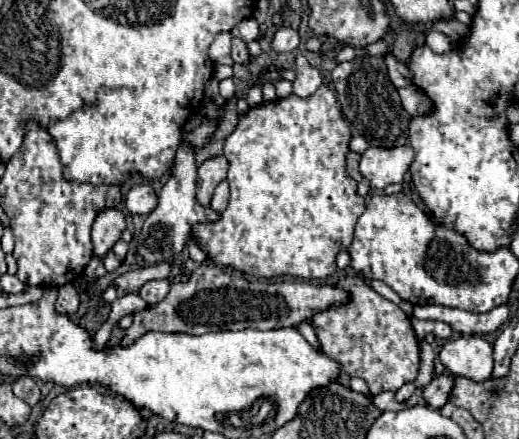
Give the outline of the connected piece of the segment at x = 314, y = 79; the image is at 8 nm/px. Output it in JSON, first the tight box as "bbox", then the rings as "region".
{"bbox":[293,55,323,97],"region":[[[297,55],[297,79],[293,81],[293,91],[297,97],[311,97],[323,85],[323,77],[313,69],[303,55]]]}

